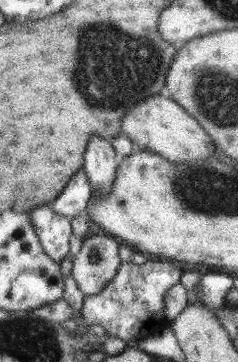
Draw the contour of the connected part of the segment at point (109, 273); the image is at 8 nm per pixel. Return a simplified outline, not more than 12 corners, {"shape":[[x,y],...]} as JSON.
{"shape":[[94,234],[72,257],[84,296],[98,293],[120,265],[120,241]]}

